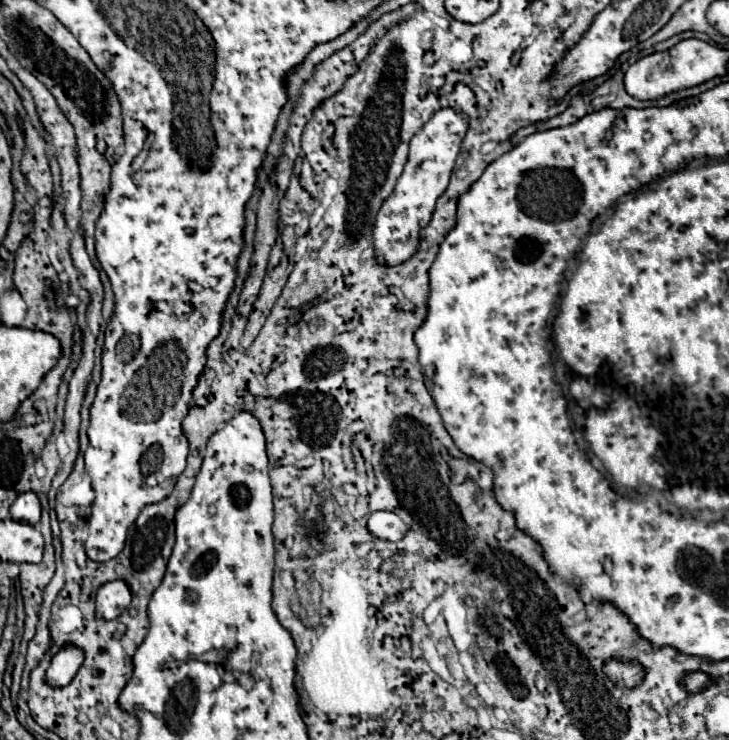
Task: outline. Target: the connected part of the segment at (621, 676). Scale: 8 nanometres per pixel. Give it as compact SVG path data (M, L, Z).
M617 659L609 661L609 665L605 665L605 673L609 673L609 677L613 677L613 681L617 681L617 685L621 685L621 687L633 687L633 685L637 685L637 681L641 681L639 665L621 663Z

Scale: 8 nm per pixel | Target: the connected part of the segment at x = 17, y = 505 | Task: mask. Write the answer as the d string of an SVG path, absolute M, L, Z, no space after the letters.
M29 491L29 493L21 493L17 497L17 501L11 505L11 517L15 521L25 521L29 525L37 525L41 519L41 503L39 497Z

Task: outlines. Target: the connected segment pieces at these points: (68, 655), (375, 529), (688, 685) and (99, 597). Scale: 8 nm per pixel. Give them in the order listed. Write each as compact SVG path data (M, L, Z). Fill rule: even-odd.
M73 645L63 647L63 649L53 657L53 661L51 661L49 669L47 669L49 683L55 685L55 687L67 685L67 683L75 677L75 673L77 673L77 669L81 667L81 663L83 663L83 653L81 653L81 649L73 647Z
M375 511L369 519L369 531L385 541L401 541L407 533L407 525L401 517L387 511Z
M687 673L685 679L683 679L683 683L685 683L685 689L687 689L689 693L697 693L697 691L701 691L703 687L709 685L709 677L703 675L703 673Z
M123 581L105 583L96 595L96 613L105 619L117 619L132 601L132 593Z

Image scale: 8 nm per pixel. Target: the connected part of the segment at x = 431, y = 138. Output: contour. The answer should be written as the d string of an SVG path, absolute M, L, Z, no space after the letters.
M445 107L435 111L433 117L421 127L421 131L413 135L403 175L399 177L391 197L385 199L373 227L373 249L381 263L397 265L417 251L419 231L429 223L437 197L449 185L449 177L455 167L455 159L459 155L461 141L465 139L467 129L469 129L467 115L453 107Z

